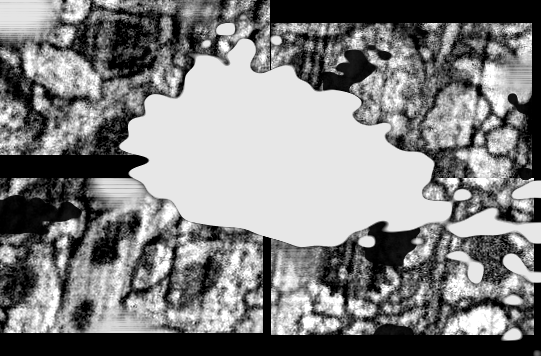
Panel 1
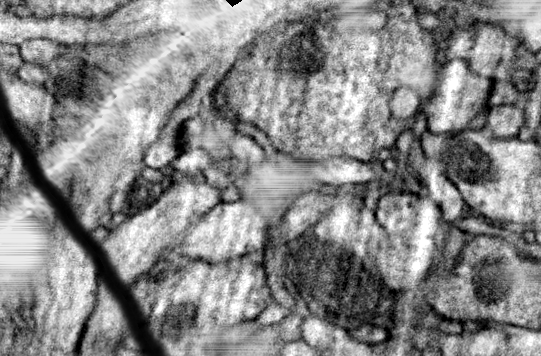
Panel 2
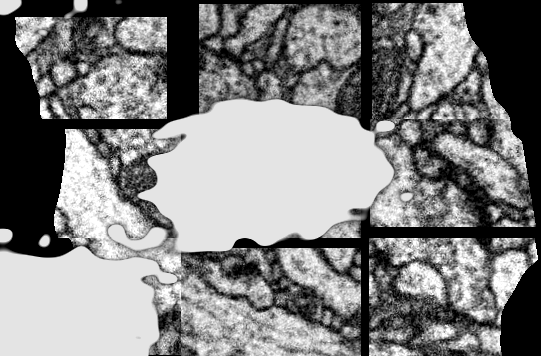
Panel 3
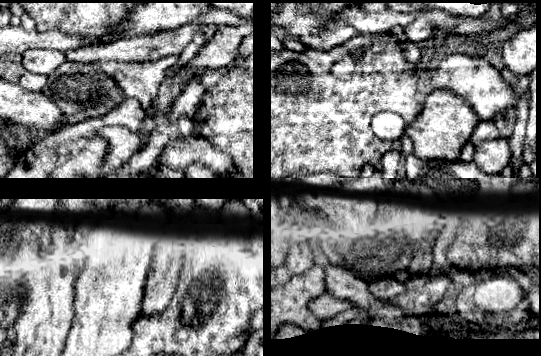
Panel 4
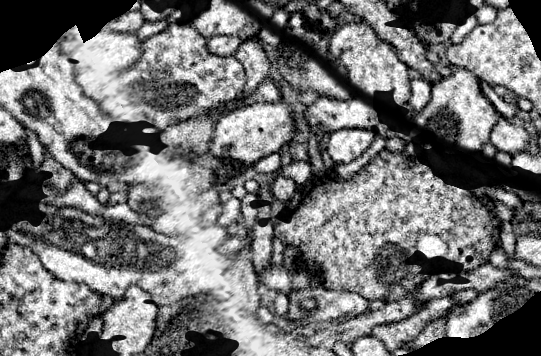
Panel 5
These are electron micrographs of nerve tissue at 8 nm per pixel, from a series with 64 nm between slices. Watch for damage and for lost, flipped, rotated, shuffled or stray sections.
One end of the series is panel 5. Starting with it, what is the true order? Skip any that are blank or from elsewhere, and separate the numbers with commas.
5, 1, 4, 2, 3

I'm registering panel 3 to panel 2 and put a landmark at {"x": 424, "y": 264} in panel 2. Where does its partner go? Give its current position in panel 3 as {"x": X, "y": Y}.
{"x": 349, "y": 11}

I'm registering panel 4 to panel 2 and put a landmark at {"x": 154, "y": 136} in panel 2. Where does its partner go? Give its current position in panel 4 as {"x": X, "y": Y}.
{"x": 134, "y": 160}

